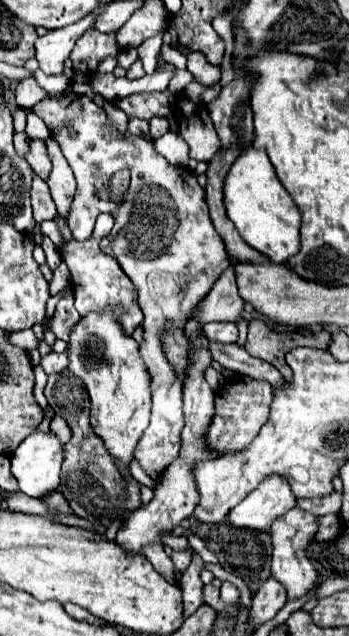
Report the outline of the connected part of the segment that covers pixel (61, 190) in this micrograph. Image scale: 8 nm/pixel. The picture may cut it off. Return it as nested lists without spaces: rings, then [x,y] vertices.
[[[54,138],[46,140],[46,148],[48,148],[48,156],[52,160],[52,170],[50,170],[50,176],[46,182],[50,186],[50,194],[56,202],[58,212],[66,218],[68,206],[70,206],[74,192],[76,192],[76,180],[72,174],[72,168],[68,166],[68,162],[66,162],[64,154],[60,152],[60,146],[56,144]]]

